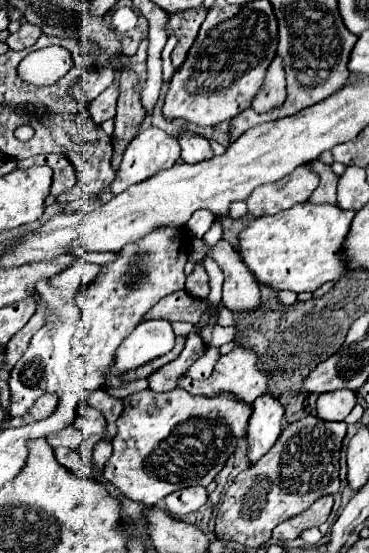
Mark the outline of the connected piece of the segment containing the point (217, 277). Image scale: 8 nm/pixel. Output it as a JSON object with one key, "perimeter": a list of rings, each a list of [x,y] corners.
{"perimeter":[[[205,258],[203,260],[205,262],[205,270],[207,270],[207,274],[209,274],[209,286],[211,286],[211,292],[209,292],[209,300],[213,300],[213,304],[219,304],[221,302],[221,284],[223,284],[223,272],[221,272],[221,268],[213,262],[213,260],[209,260],[209,258]]]}

